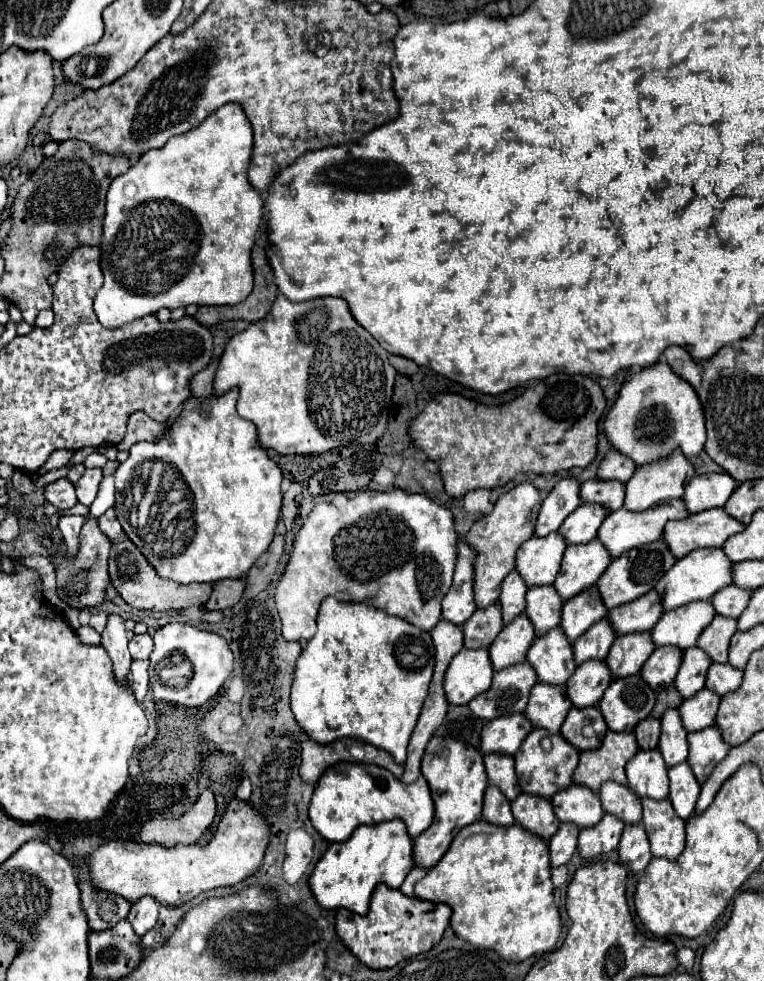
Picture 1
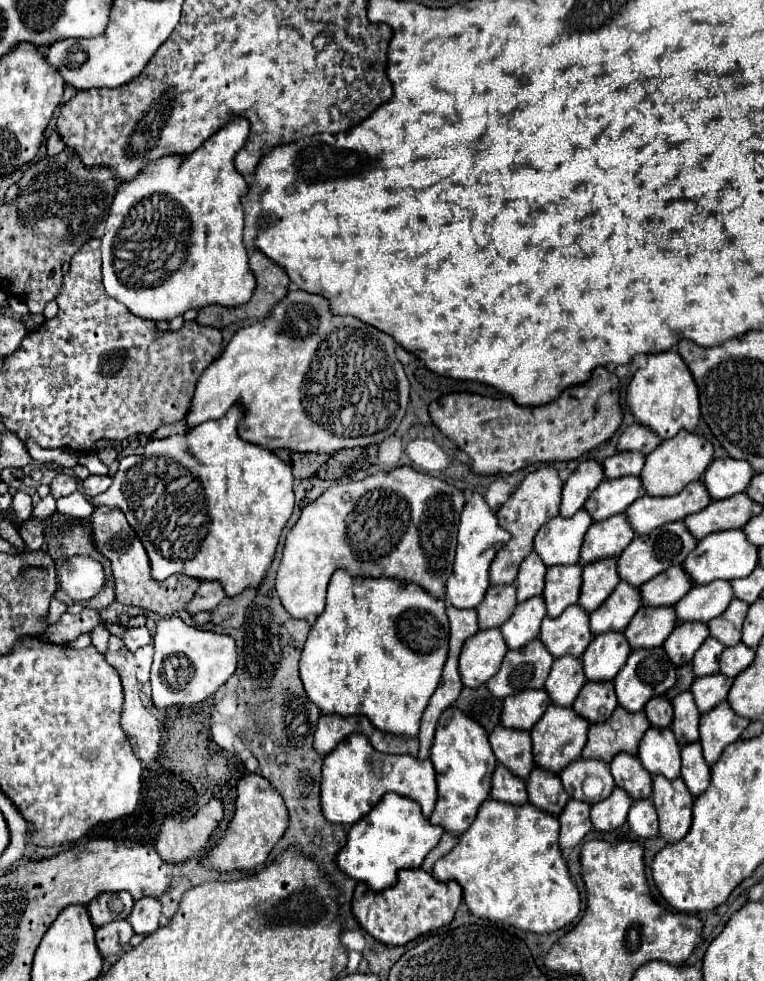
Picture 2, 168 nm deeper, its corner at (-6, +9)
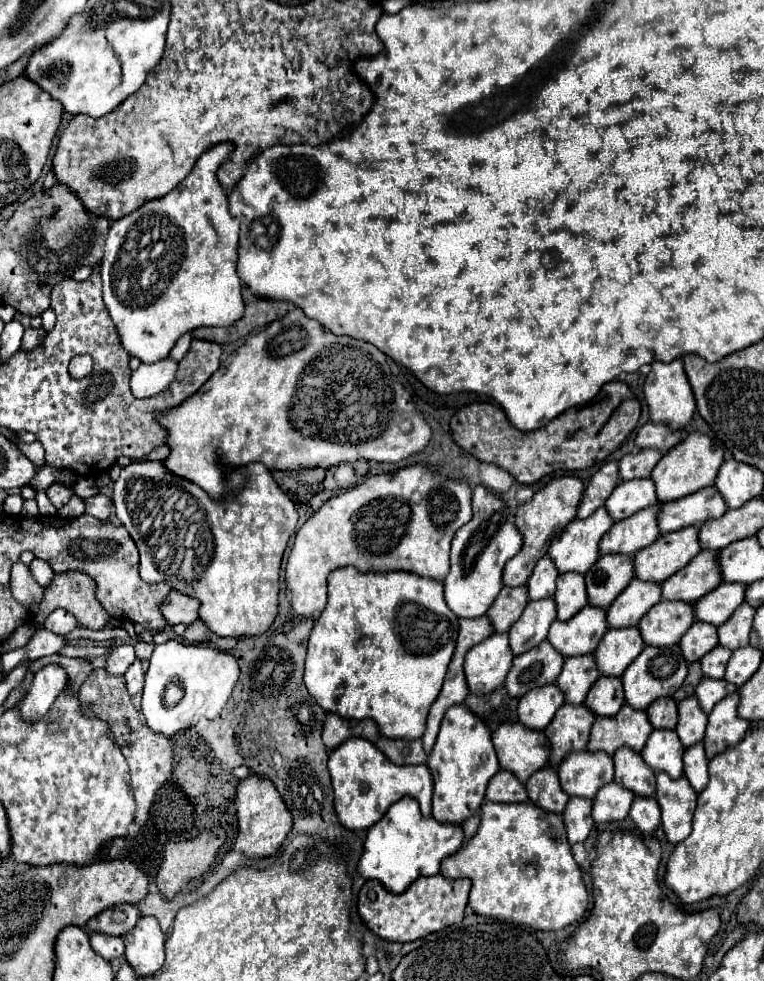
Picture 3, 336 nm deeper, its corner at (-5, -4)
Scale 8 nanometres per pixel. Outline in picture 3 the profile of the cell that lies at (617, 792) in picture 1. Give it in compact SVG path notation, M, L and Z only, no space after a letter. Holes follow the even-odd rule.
M620 747L614 755L614 781L622 787L628 787L636 795L652 797L656 791L656 773L644 763L640 753L630 747Z

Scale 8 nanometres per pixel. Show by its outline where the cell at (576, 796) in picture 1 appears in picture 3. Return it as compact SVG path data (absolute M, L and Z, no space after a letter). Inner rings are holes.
M572 751L562 759L558 775L562 789L570 797L594 799L598 789L614 779L614 763L604 751Z

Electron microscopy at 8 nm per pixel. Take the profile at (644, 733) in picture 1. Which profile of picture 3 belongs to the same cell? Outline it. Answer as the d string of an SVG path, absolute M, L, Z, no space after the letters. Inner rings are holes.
M660 697L646 709L648 719L654 729L674 729L678 721L676 701L672 697Z

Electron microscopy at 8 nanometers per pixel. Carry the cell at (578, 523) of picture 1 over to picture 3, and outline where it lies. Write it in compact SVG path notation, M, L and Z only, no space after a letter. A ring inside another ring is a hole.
M634 479L634 481L622 481L610 499L606 501L606 509L610 511L614 521L626 519L634 513L638 513L644 507L650 507L658 501L656 497L656 485L652 479Z

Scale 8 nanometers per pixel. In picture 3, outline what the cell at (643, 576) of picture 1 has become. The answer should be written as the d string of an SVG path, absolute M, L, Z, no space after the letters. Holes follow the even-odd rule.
M684 527L662 535L656 543L640 549L634 555L636 577L644 581L664 583L670 575L680 571L690 559L702 551L698 541L698 527Z

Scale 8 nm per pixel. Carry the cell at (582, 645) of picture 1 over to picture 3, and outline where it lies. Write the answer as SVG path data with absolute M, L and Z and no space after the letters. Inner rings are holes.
M632 579L630 587L618 595L608 609L608 627L632 627L662 599L662 585L642 579Z

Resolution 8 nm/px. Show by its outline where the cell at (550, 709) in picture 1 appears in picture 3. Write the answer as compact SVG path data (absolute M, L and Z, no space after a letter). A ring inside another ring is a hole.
M578 655L578 657L566 657L564 669L558 675L556 683L564 691L568 703L584 703L590 687L600 677L598 665L594 661L594 655Z

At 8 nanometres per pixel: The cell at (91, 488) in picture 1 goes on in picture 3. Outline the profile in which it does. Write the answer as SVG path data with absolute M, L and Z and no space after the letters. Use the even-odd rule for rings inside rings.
M102 493L86 499L86 513L96 517L100 523L108 523L110 513L112 513L112 499L102 495Z

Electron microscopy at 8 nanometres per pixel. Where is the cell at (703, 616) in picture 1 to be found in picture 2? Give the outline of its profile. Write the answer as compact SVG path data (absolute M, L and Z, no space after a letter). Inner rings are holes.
M713 582L711 586L699 586L699 590L689 590L677 604L675 614L679 622L703 622L717 618L725 612L733 600L733 590L729 582Z

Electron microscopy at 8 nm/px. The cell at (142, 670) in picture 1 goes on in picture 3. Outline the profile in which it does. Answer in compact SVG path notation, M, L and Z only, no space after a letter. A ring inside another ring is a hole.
M134 661L130 665L130 669L124 673L124 679L126 679L126 687L128 687L128 693L134 697L138 693L142 693L142 687L144 687L144 671L142 671L142 661Z

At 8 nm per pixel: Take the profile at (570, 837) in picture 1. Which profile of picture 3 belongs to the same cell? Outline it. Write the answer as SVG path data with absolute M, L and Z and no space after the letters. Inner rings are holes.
M570 797L568 805L562 813L570 845L574 845L578 841L584 841L588 837L590 829L594 827L594 819L592 819L590 811L592 811L592 801L590 799Z

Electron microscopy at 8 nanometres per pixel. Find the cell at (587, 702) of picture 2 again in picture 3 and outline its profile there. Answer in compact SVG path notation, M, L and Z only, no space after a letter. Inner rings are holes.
M600 677L588 697L586 707L596 713L598 717L612 717L618 713L618 709L624 705L624 687L620 677Z

